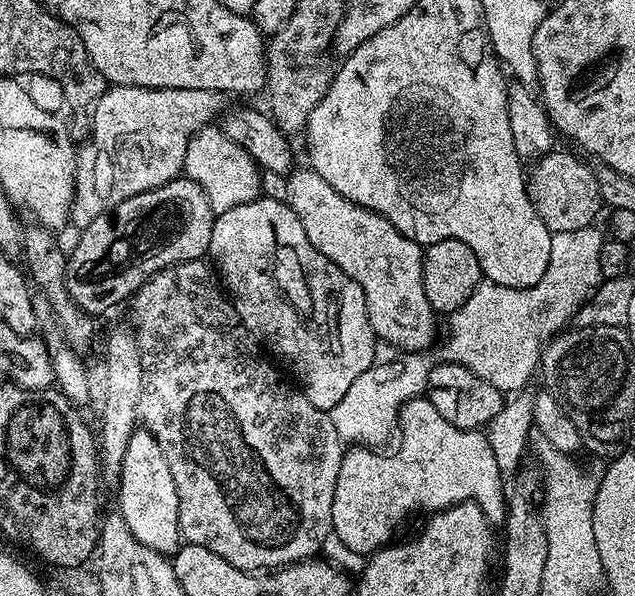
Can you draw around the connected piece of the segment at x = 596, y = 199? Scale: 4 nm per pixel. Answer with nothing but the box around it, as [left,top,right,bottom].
[526,148,602,231]

